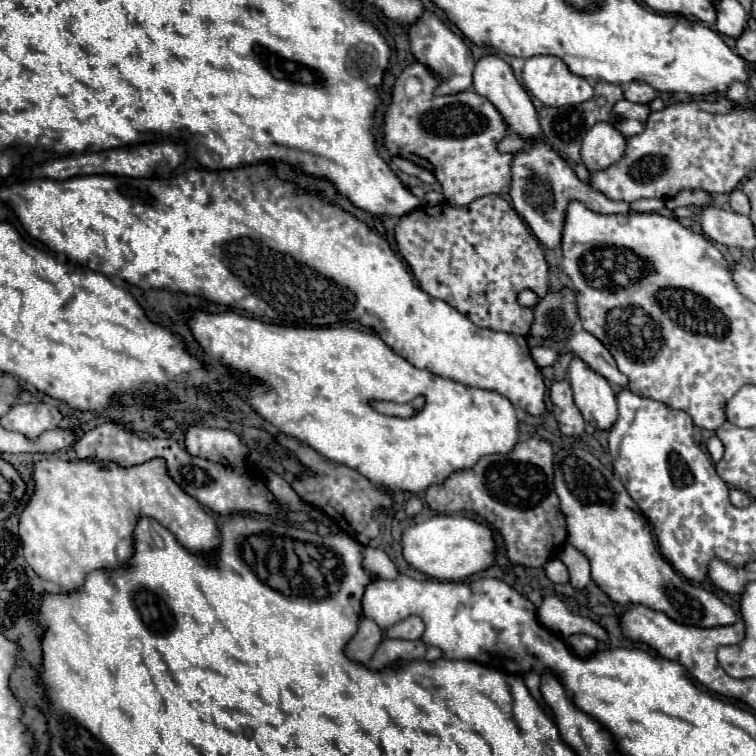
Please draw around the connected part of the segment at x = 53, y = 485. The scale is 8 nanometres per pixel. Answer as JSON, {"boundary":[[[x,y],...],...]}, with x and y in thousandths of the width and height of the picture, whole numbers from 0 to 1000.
{"boundary":[[[62,603],[62,606],[54,606],[54,608],[44,611],[44,635],[46,635],[46,648],[44,648],[41,659],[36,661],[36,667],[33,667],[33,672],[28,675],[28,683],[25,683],[25,712],[28,712],[30,735],[33,735],[36,746],[38,746],[54,765],[73,770],[83,783],[91,783],[91,780],[104,778],[104,775],[110,772],[110,767],[112,767],[112,759],[120,757],[120,754],[128,754],[128,751],[155,751],[155,749],[160,749],[163,743],[168,743],[171,735],[176,733],[176,712],[173,712],[173,706],[176,706],[176,698],[179,698],[179,693],[181,693],[181,688],[184,688],[187,683],[200,683],[200,685],[210,688],[221,701],[226,701],[226,704],[231,706],[231,712],[237,714],[237,720],[245,722],[245,725],[253,728],[253,730],[282,728],[282,725],[287,725],[287,720],[290,720],[290,704],[287,704],[287,698],[284,698],[282,683],[274,680],[274,677],[269,675],[269,669],[263,669],[263,664],[261,664],[255,656],[250,656],[250,653],[224,630],[216,606],[200,606],[200,608],[189,611],[189,614],[179,614],[179,616],[165,619],[165,616],[155,614],[155,611],[126,611],[126,608],[104,608],[104,606],[99,606],[99,608],[86,608],[86,606],[75,606],[75,603]]]}

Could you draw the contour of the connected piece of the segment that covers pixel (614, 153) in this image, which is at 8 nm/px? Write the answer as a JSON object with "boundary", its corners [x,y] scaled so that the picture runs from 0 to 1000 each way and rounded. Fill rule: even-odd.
{"boundary":[[[792,161],[774,180],[769,193],[769,214],[779,228],[792,228],[813,217],[827,201],[827,183],[803,161]]]}

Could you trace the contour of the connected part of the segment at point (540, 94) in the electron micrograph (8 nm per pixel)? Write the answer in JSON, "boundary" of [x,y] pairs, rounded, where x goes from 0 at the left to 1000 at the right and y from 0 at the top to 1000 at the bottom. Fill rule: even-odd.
{"boundary":[[[705,74],[694,79],[692,111],[697,122],[721,140],[758,140],[784,130],[782,111],[753,95],[745,79],[734,74]]]}

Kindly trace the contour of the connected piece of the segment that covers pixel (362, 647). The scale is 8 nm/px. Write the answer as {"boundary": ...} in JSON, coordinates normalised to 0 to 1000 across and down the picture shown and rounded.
{"boundary":[[[478,817],[470,844],[459,852],[459,865],[478,878],[485,878],[507,847],[504,831],[491,817]]]}

